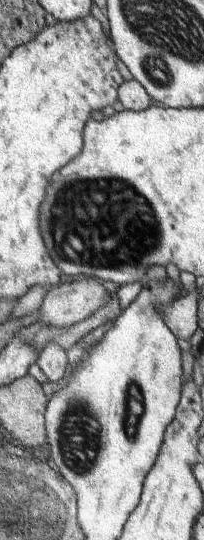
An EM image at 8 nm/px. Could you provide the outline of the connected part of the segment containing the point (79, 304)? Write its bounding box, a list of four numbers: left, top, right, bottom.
[39,278,111,328]

